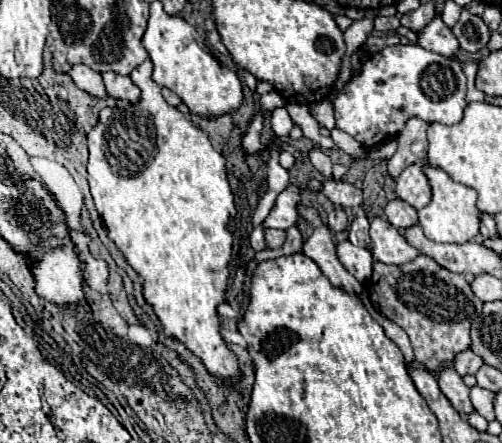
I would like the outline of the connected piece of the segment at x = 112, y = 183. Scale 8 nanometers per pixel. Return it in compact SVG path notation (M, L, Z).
M146 59L142 65L138 65L132 73L130 73L130 79L140 87L142 91L142 99L132 105L130 109L102 109L100 111L100 121L98 125L88 133L88 149L90 149L90 161L88 161L88 183L90 183L90 193L94 197L94 203L96 203L96 211L100 213L106 229L108 229L108 237L116 243L116 247L120 249L120 253L126 257L128 265L140 275L144 277L144 287L142 287L142 293L144 293L144 299L146 303L154 309L154 313L158 315L162 327L164 327L164 335L170 337L170 339L178 339L180 343L186 345L186 349L190 349L190 353L194 353L202 363L204 367L208 369L208 373L214 373L214 377L226 381L226 385L232 385L234 381L240 381L242 379L242 371L240 371L240 365L238 365L238 357L234 357L234 353L228 349L222 333L220 333L220 317L218 317L218 305L226 303L226 287L228 287L228 277L230 277L230 271L228 271L228 265L230 265L230 259L232 259L232 243L234 243L234 235L232 235L232 221L236 217L236 205L234 205L234 195L232 195L232 189L230 189L230 183L228 183L228 177L226 177L226 167L224 167L224 155L220 155L208 135L198 129L190 119L186 119L176 107L170 107L162 93L160 93L160 85L154 83L152 79L152 61Z

